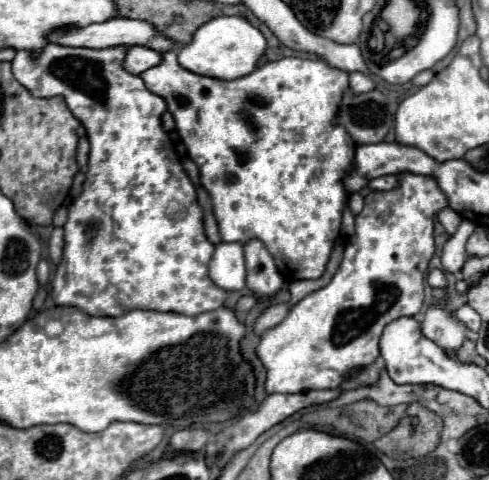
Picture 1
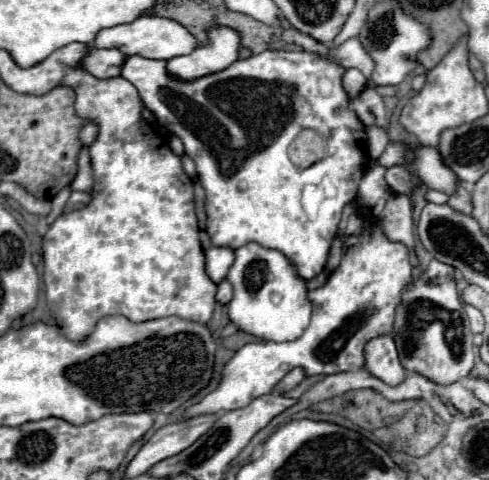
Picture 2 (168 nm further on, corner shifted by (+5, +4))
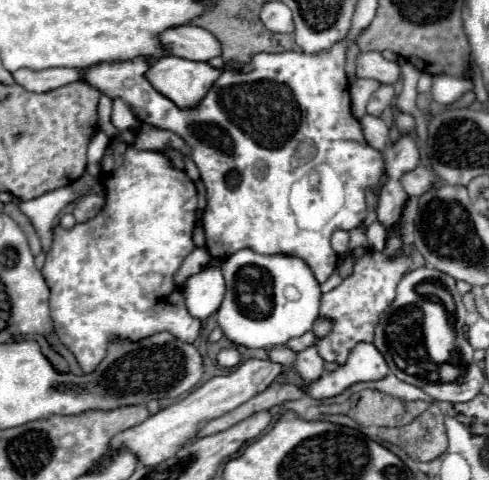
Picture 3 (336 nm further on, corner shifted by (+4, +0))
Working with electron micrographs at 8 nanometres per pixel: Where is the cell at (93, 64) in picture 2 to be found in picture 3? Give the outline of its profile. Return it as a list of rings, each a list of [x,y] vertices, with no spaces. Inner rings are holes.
[[[20,68],[16,72],[12,72],[12,78],[18,86],[30,90],[30,92],[48,92],[54,88],[60,88],[64,84],[76,82],[82,76],[84,70],[78,68],[48,68],[48,70],[28,70],[28,68]]]

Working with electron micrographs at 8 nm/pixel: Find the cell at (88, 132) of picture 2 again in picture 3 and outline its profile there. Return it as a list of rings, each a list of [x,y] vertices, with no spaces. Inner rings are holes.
[[[98,130],[98,132],[94,134],[94,138],[90,140],[90,146],[88,146],[88,168],[86,168],[88,174],[100,176],[100,170],[102,170],[100,160],[102,160],[102,156],[104,156],[108,144],[110,144],[110,138],[108,138],[102,130]]]

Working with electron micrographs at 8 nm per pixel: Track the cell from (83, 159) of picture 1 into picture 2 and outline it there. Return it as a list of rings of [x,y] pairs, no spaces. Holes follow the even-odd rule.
[[[83,146],[79,152],[79,158],[77,158],[77,174],[75,174],[75,180],[71,182],[71,190],[91,192],[91,186],[93,186],[93,176],[91,176],[89,150],[87,150],[87,146]]]

